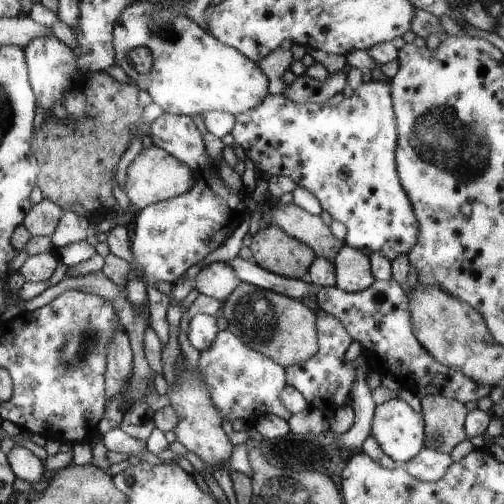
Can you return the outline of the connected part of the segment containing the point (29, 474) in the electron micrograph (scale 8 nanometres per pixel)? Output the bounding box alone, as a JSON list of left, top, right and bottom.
[9,443,44,488]

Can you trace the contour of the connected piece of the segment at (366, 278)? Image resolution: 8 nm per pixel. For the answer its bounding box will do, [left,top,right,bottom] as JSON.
[333,245,376,291]

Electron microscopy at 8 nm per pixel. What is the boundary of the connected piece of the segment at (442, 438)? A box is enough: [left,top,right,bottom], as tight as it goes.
[420,395,469,454]

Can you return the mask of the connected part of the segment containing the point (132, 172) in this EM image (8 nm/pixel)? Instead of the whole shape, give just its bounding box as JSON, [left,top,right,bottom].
[124,145,195,211]

